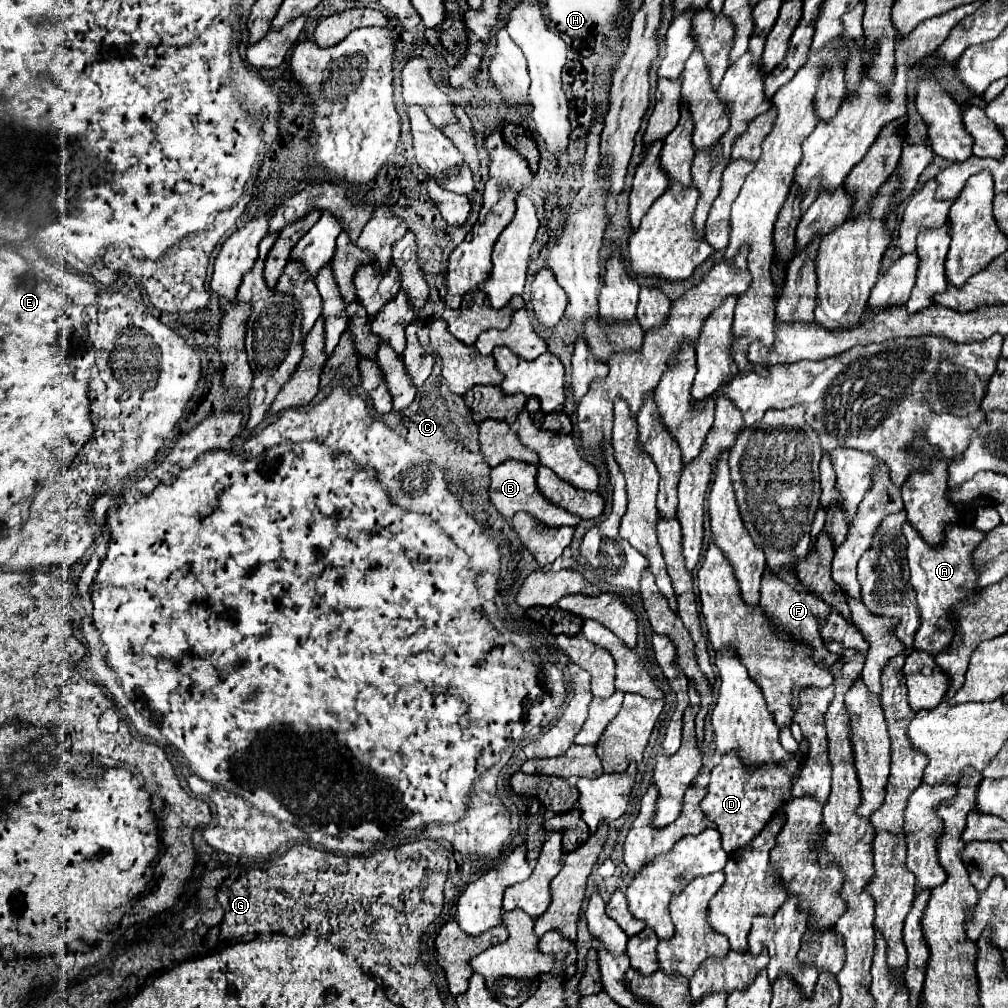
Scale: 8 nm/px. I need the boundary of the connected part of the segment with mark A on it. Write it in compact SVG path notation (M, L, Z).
M904 523L904 537L908 541L908 567L912 573L910 583L916 591L916 603L920 607L920 619L922 619L914 639L914 649L938 653L948 647L954 635L954 627L948 621L952 605L976 593L976 571L972 569L972 549L976 547L976 543L980 543L984 535L978 529L950 523L946 525L944 541L938 545L930 545L912 527L912 523Z

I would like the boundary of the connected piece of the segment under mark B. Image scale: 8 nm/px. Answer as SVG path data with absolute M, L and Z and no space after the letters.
M504 461L500 463L498 467L494 467L490 471L490 489L488 489L488 495L490 495L490 501L492 505L498 509L498 513L506 519L510 519L514 513L518 511L526 511L530 513L532 517L536 517L540 523L544 523L546 527L562 527L562 525L578 525L582 519L576 517L576 515L570 515L568 511L552 505L550 501L546 501L540 493L538 493L538 487L536 487L536 465L530 465L530 463L522 463L522 461Z

